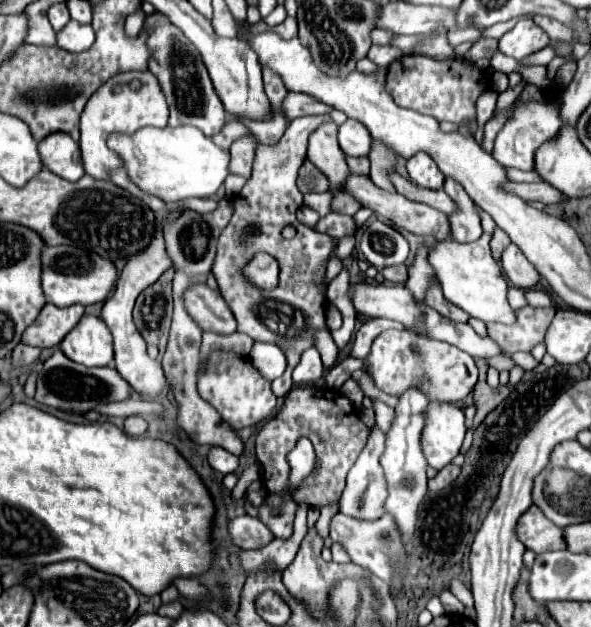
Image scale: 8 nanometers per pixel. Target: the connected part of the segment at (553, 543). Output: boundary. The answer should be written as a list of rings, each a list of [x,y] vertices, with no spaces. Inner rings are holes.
[[[531,506],[529,512],[523,514],[523,520],[519,520],[519,540],[523,540],[523,544],[535,554],[547,550],[567,550],[563,528],[551,524],[537,506]]]

